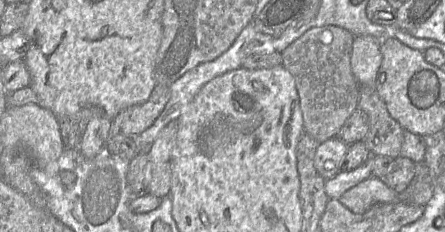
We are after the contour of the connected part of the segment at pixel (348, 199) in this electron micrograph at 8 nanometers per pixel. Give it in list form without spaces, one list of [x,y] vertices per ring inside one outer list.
[[[370,176],[345,191],[339,201],[353,213],[364,213],[371,207],[394,202],[398,195],[383,179]]]

